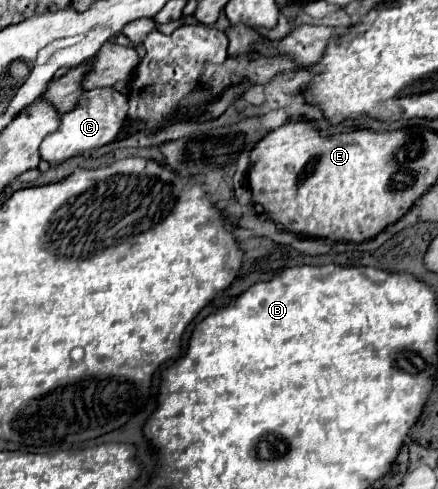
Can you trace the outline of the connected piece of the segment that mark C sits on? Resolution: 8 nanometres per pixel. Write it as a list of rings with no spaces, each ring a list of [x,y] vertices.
[[[113,88],[87,90],[87,96],[83,96],[83,100],[79,100],[79,108],[75,108],[75,112],[63,114],[63,120],[61,120],[57,132],[53,132],[51,136],[47,136],[43,140],[41,158],[51,164],[59,164],[77,154],[85,154],[85,152],[103,148],[115,140],[115,136],[119,134],[119,130],[123,126],[125,116],[127,116],[127,96],[125,94],[121,94]]]

